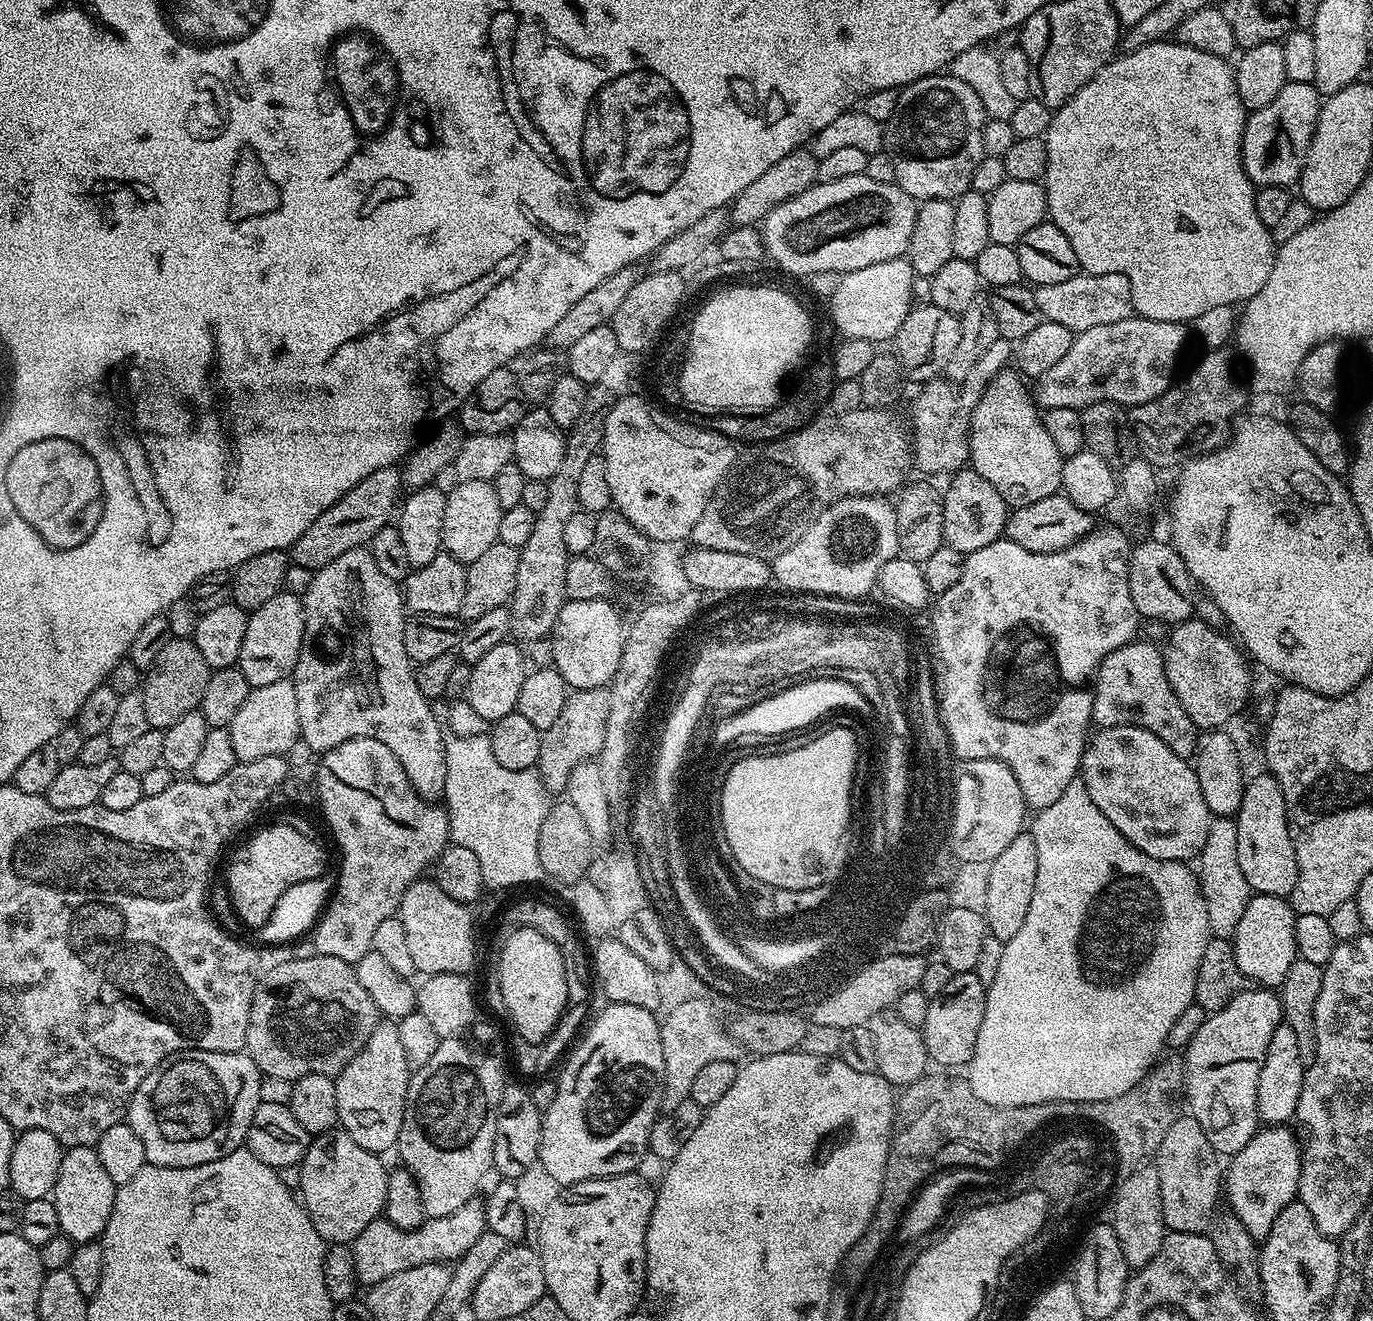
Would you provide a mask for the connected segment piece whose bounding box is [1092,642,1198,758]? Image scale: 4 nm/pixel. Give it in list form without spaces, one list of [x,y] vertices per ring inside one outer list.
[[[1140,643],[1122,646],[1101,662],[1092,688],[1092,719],[1100,728],[1137,724],[1139,728],[1150,730],[1150,734],[1162,738],[1174,754],[1195,757],[1198,729],[1194,722],[1190,722],[1190,714],[1182,710],[1178,694],[1174,694],[1166,678],[1163,651],[1155,643]]]

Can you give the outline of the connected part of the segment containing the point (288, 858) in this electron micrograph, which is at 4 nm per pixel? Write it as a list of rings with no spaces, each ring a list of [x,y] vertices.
[[[272,824],[254,833],[229,862],[226,875],[228,893],[241,925],[245,929],[259,930],[273,913],[278,898],[290,886],[325,875],[327,864],[323,846],[292,824]]]

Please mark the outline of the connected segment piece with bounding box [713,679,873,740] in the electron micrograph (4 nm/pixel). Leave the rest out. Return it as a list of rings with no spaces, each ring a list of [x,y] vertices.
[[[819,681],[800,683],[783,691],[782,694],[768,695],[762,702],[750,706],[740,714],[725,717],[717,721],[713,735],[724,736],[724,739],[735,738],[742,740],[749,733],[758,735],[770,735],[794,732],[798,729],[809,728],[814,723],[819,723],[830,711],[834,712],[844,708],[848,712],[858,712],[862,717],[873,715],[872,707],[862,694],[858,694],[857,688],[849,683],[839,681]]]

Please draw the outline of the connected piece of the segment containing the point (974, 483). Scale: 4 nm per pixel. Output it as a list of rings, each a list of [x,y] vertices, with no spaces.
[[[965,466],[951,477],[948,488],[943,489],[944,509],[942,510],[942,534],[944,542],[954,550],[965,554],[974,550],[982,550],[982,546],[990,546],[990,542],[1004,536],[1004,527],[1008,521],[1010,505],[970,466]]]

